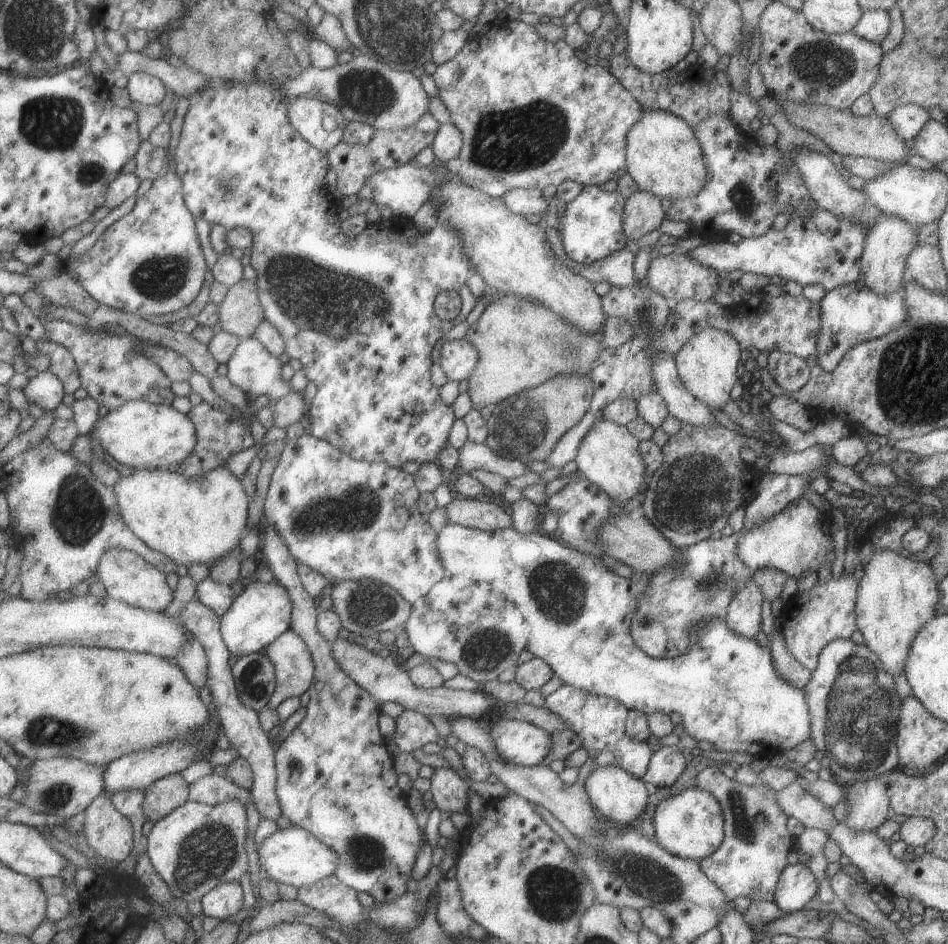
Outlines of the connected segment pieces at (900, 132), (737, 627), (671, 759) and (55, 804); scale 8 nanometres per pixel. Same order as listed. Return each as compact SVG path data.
M909 103L897 106L887 118L895 131L895 134L904 141L910 141L923 128L923 125L931 119L929 113L919 105Z
M751 580L728 604L725 626L739 636L753 639L761 631L761 602L758 586Z
M662 746L652 753L643 780L649 788L670 787L686 764L687 761L681 755L681 746Z
M71 757L37 759L28 768L28 793L21 803L32 811L46 815L59 815L65 819L73 818L89 808L89 805L106 791L105 773L108 767L88 763Z

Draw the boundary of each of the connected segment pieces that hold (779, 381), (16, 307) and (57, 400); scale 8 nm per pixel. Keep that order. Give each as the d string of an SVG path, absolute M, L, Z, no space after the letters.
M781 351L768 353L766 367L776 384L787 393L799 390L809 375L805 360L800 356Z
M6 295L5 307L15 318L22 337L30 336L37 342L41 339L47 339L45 322L35 316L35 311L33 312L33 310L23 302L21 295Z
M51 369L40 371L31 377L23 388L27 400L42 407L45 411L54 411L65 398L64 382Z

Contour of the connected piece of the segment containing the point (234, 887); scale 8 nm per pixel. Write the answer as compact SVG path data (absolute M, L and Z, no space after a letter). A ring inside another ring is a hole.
M224 883L206 894L201 904L206 916L213 916L227 921L235 916L245 902L245 892L240 883Z

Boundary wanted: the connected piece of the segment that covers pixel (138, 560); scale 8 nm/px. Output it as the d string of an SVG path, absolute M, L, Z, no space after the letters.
M118 547L108 550L100 562L96 578L100 578L105 583L109 597L112 599L122 600L131 606L141 607L145 610L161 613L175 598L175 592L167 584L167 573L153 566L153 563L147 562L135 551Z

